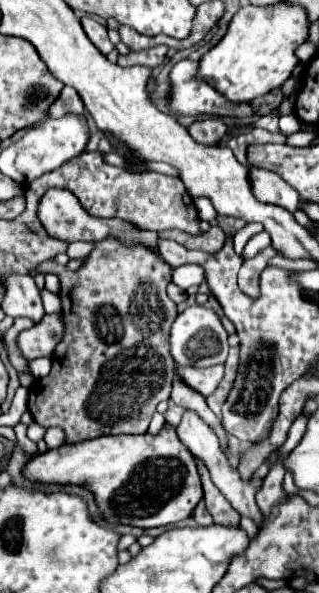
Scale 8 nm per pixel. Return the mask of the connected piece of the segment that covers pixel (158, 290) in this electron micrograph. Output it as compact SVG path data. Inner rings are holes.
M105 239L101 243L95 243L93 251L87 255L85 263L77 271L69 271L65 267L57 267L53 271L61 279L59 299L61 299L61 315L63 315L63 323L65 323L63 339L57 345L67 345L67 347L65 347L65 351L55 351L55 355L51 357L53 359L51 373L43 379L35 379L29 387L29 411L35 419L35 423L39 423L41 427L61 427L67 433L69 443L95 439L95 437L101 437L101 435L125 435L125 433L143 435L143 433L147 433L149 421L151 421L151 417L157 409L157 403L169 399L171 381L173 381L173 375L175 375L175 361L173 361L171 351L169 351L169 331L171 331L171 325L177 317L177 307L165 293L165 287L171 281L171 269L167 265L163 265L163 261L147 247L141 247L141 245L123 247L113 239L111 241Z

